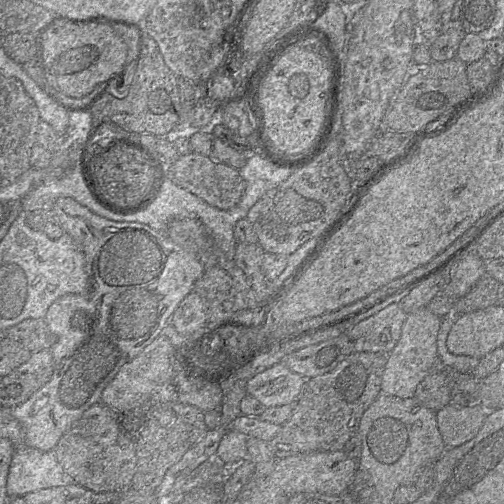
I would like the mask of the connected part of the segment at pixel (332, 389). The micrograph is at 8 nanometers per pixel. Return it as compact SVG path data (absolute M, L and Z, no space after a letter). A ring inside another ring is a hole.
M354 352L331 371L307 379L291 417L268 442L274 457L282 459L302 453L343 450L346 442L358 432L363 413L381 393L388 355Z

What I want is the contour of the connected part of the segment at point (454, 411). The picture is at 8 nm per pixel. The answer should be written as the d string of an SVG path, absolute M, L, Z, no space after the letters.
M479 402L467 407L449 404L437 411L437 425L446 448L455 448L473 439L487 412Z

